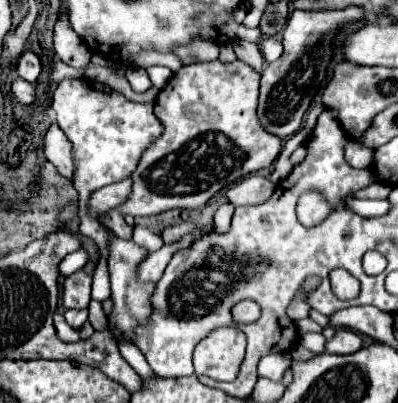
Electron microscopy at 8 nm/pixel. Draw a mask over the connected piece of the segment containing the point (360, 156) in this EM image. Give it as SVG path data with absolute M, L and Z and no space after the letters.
M350 140L344 146L344 158L354 168L370 168L370 164L372 164L372 150Z

